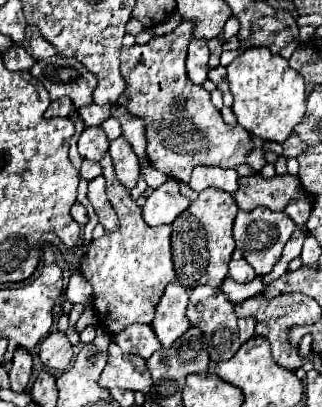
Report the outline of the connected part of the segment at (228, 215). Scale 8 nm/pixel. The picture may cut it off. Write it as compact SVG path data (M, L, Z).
M206 189L198 199L182 213L172 225L172 257L178 283L184 287L210 285L220 287L228 275L228 263L234 251L232 223L238 213L238 205L230 193L220 189Z

